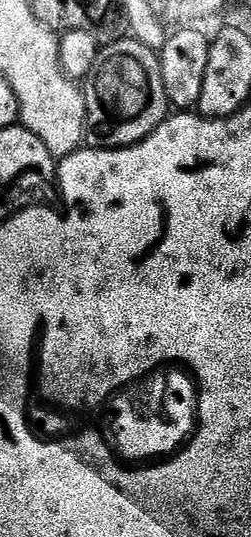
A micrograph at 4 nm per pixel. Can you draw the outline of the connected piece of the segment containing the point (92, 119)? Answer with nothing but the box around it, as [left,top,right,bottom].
[60,30,170,151]

